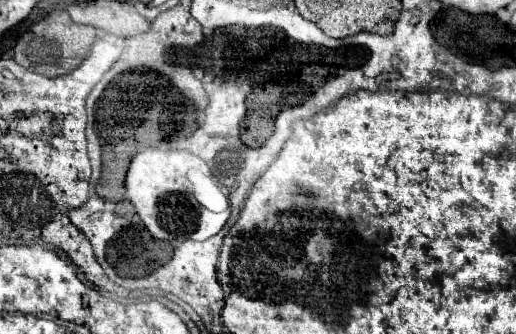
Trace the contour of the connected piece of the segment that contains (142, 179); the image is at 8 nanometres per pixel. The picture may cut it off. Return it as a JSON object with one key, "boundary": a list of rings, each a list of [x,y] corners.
{"boundary":[[[150,147],[138,153],[128,169],[126,175],[126,197],[136,207],[136,213],[140,215],[146,229],[156,239],[164,241],[206,241],[222,231],[230,217],[230,191],[228,187],[212,173],[212,169],[194,153],[190,151],[176,151],[176,149],[160,149]]]}

